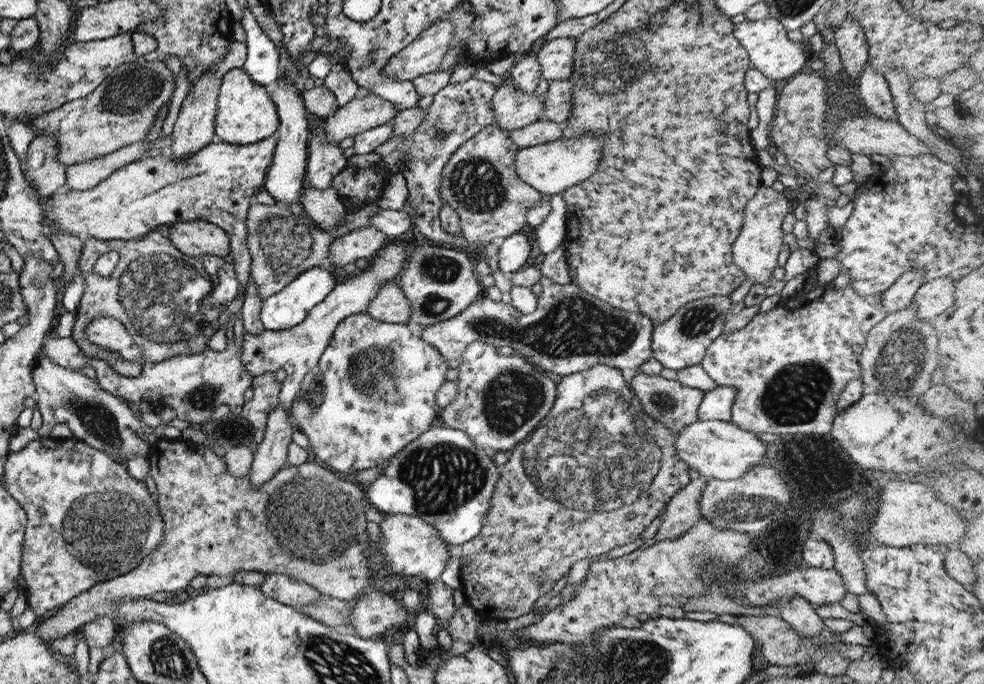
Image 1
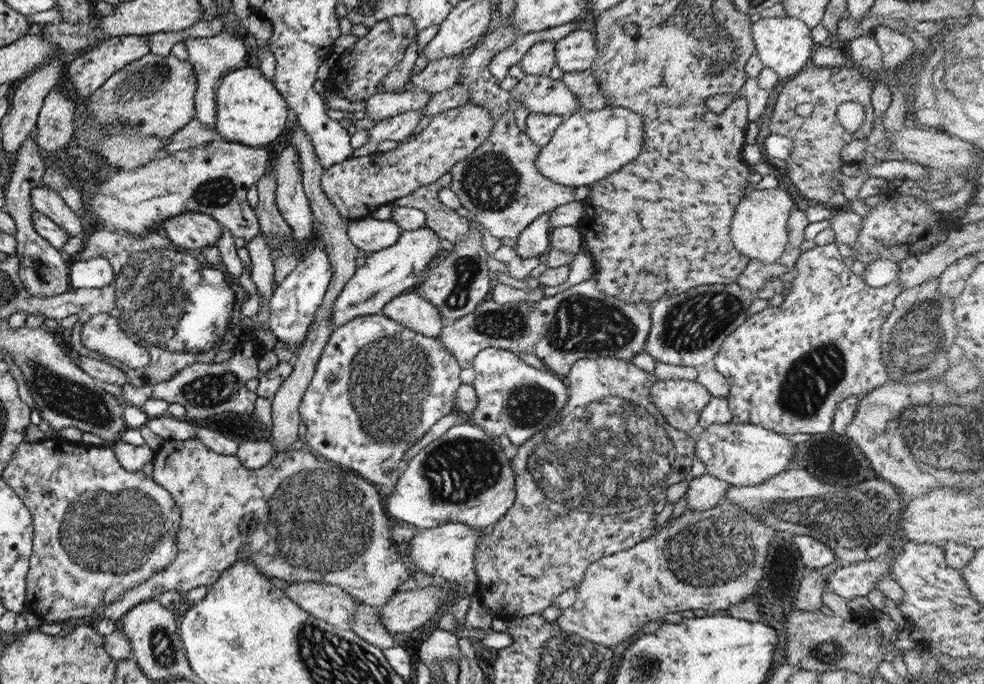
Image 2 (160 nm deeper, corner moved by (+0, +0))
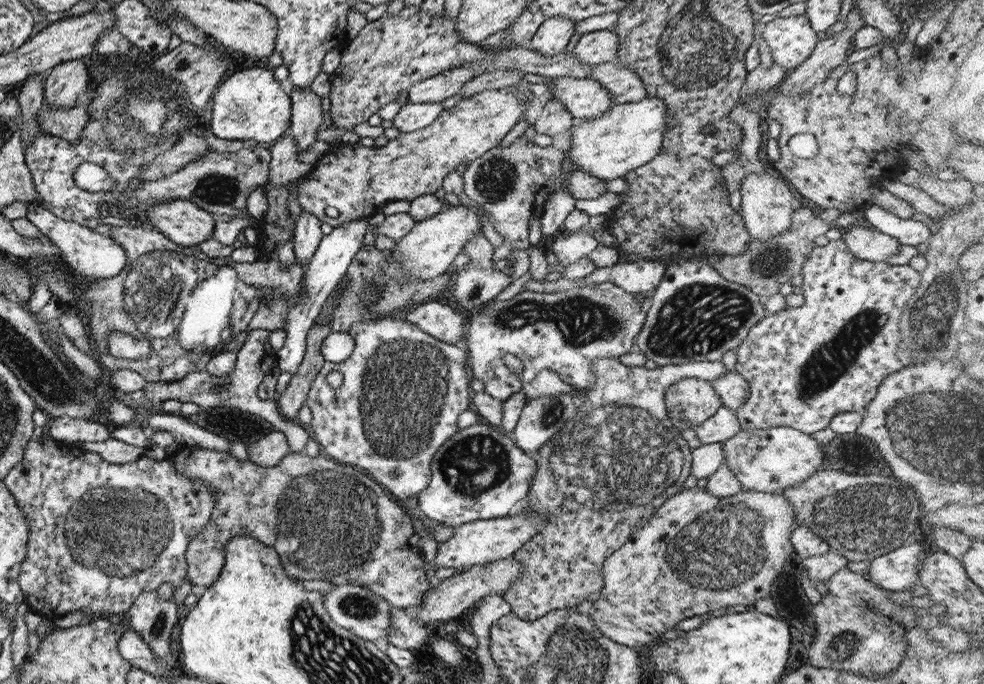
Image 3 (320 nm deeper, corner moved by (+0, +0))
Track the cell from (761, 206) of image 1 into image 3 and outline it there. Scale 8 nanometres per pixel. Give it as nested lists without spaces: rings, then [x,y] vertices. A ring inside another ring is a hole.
[[[764,170],[761,173],[749,173],[740,183],[740,213],[745,228],[751,239],[766,241],[773,235],[781,234],[791,222],[791,213],[795,208],[787,184],[774,170]]]

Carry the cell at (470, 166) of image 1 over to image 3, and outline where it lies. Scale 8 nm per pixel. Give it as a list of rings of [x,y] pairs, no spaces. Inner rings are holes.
[[[522,134],[507,147],[498,144],[464,166],[464,172],[460,174],[462,192],[493,218],[493,228],[503,238],[501,246],[493,248],[492,265],[508,256],[511,250],[524,251],[530,245],[527,241],[527,222],[539,216],[544,209],[543,203],[555,191],[568,190],[575,201],[597,198],[604,193],[605,181],[587,176],[581,170],[563,173],[558,158],[557,150],[551,146],[529,144]]]

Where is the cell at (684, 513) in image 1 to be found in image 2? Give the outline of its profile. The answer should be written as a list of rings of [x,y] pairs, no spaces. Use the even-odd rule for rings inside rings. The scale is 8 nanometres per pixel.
[[[707,473],[691,478],[687,490],[683,494],[687,497],[685,510],[699,512],[715,507],[723,502],[724,494],[729,486],[728,482],[719,480]]]

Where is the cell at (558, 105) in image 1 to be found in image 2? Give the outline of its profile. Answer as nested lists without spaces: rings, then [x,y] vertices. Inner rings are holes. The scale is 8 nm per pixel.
[[[589,69],[581,72],[564,73],[561,82],[569,89],[569,92],[575,96],[579,111],[600,110],[607,107],[605,97],[599,94],[600,86],[595,82],[595,76]]]

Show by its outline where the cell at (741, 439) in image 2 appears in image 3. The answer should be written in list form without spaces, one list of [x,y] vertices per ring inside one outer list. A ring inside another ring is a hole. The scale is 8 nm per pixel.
[[[789,427],[766,428],[765,430],[762,428],[753,430],[740,429],[731,438],[721,443],[724,452],[722,460],[740,482],[741,488],[757,492],[779,493],[784,488],[790,488],[790,486],[804,482],[810,474],[823,466],[823,452],[819,444],[810,435]]]

